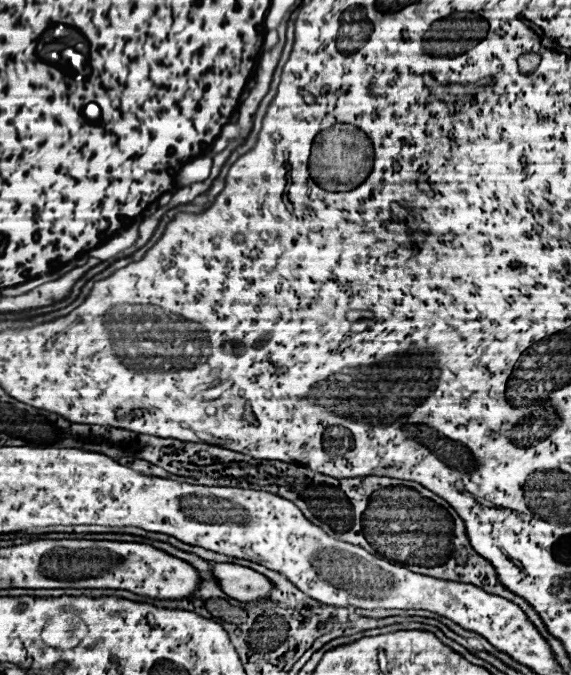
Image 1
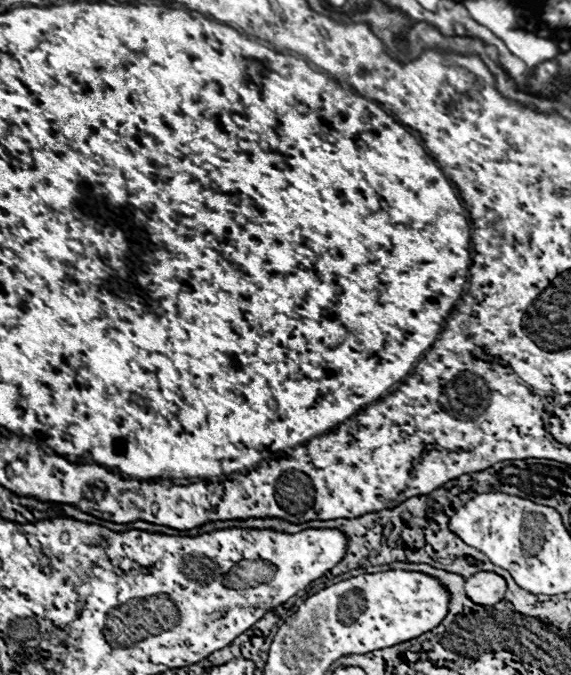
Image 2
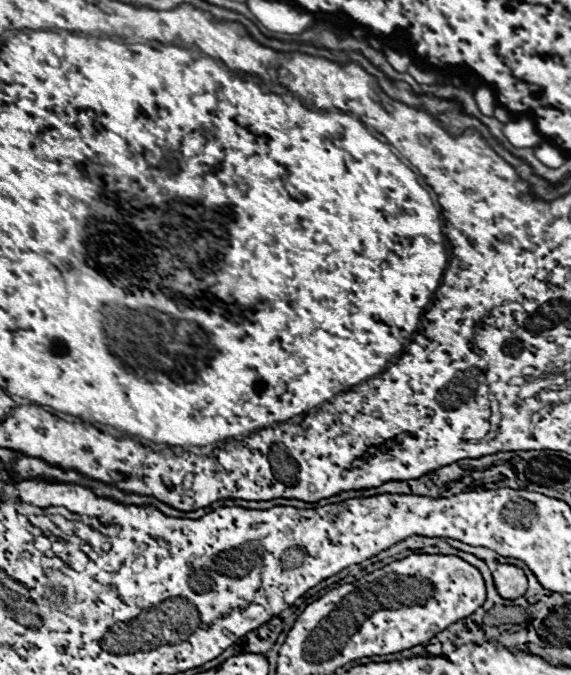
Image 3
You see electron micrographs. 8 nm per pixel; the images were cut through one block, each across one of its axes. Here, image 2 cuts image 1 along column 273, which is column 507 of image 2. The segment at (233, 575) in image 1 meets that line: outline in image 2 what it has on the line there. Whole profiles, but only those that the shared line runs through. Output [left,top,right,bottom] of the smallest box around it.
[464,572,508,606]

